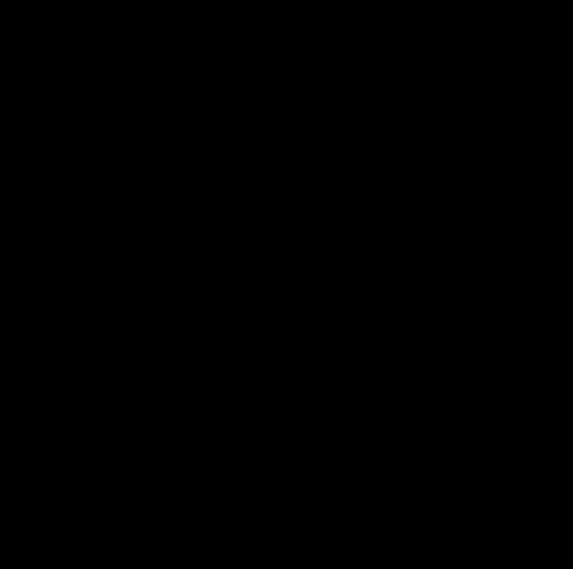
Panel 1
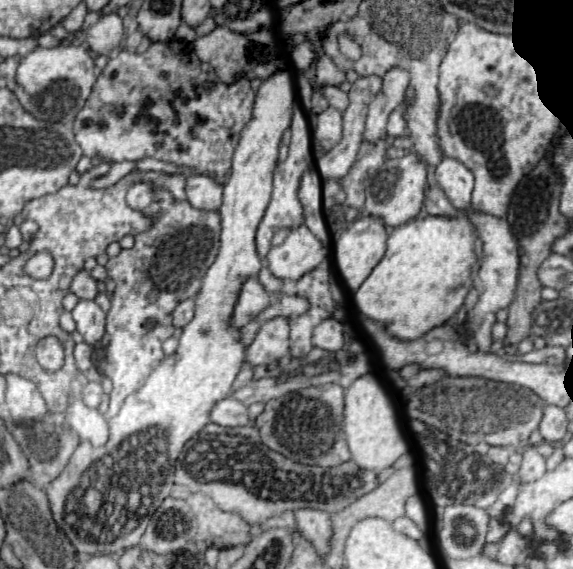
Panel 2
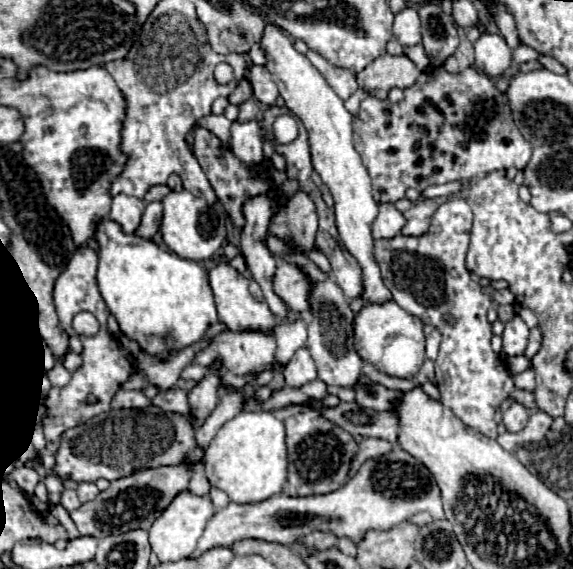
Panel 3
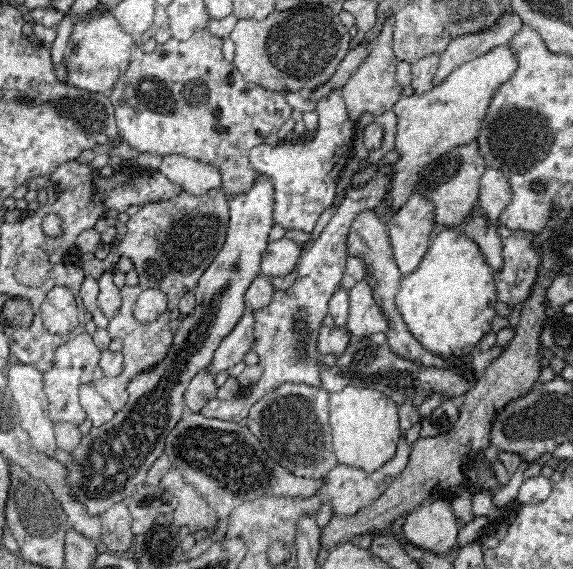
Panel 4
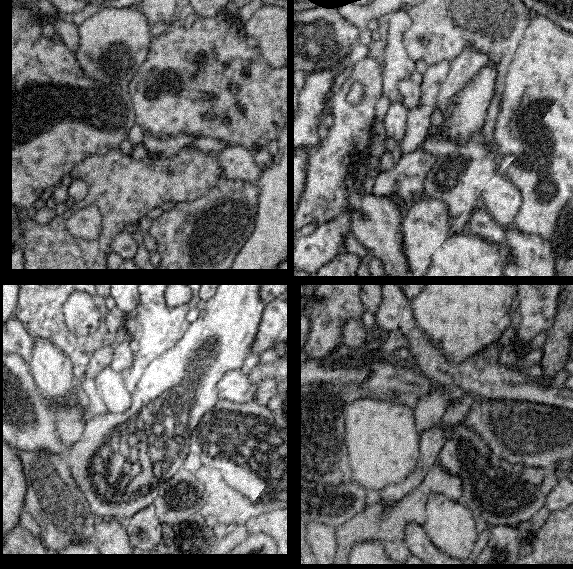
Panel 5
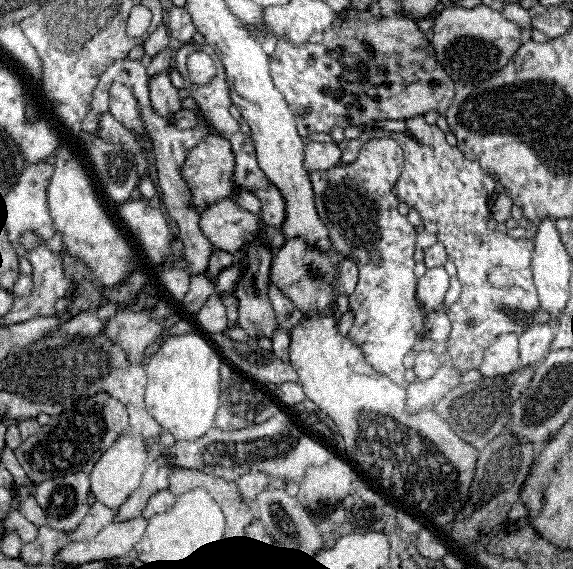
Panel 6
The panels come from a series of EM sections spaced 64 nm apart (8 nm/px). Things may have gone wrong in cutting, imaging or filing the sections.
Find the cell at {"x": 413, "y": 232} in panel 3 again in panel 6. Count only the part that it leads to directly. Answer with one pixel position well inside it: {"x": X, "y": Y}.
{"x": 442, "y": 185}

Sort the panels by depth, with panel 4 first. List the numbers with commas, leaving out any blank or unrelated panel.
4, 5, 2, 6, 3

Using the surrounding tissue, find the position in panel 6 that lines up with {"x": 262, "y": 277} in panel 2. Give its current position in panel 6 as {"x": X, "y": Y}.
{"x": 275, "y": 244}

